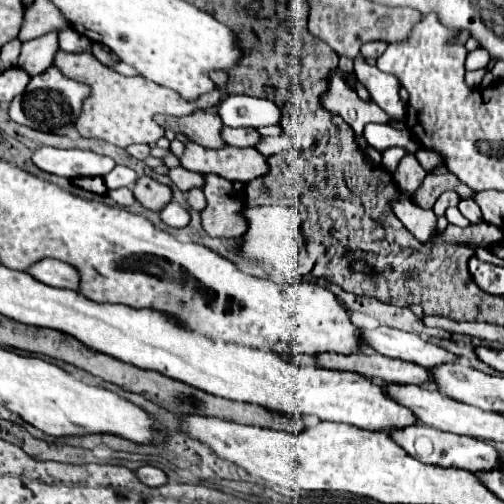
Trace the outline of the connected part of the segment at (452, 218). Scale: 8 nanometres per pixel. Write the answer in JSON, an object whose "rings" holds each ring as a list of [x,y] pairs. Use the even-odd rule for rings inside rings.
{"rings":[[[457,207],[448,208],[445,211],[445,217],[450,224],[456,226],[468,226],[470,222],[460,213]]]}

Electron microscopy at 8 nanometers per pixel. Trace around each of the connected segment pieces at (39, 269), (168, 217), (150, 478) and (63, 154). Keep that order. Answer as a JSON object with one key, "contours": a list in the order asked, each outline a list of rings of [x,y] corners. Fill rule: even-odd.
{"contours":[[[[43,258],[43,260],[35,262],[33,266],[29,266],[25,272],[47,286],[73,288],[73,290],[77,288],[77,270],[73,270],[73,266],[69,266],[65,262]]],[[[169,202],[161,212],[159,212],[161,220],[167,224],[167,226],[173,226],[173,228],[183,228],[189,224],[189,212],[179,206],[177,202]]],[[[143,466],[135,474],[137,474],[137,480],[139,482],[145,482],[145,486],[151,486],[151,488],[163,486],[167,482],[165,472],[159,470],[159,468],[153,468],[153,466]]],[[[43,146],[33,152],[33,164],[49,174],[57,174],[63,178],[79,178],[79,176],[105,176],[113,170],[115,162],[107,156],[99,156],[87,150],[61,150]]]]}

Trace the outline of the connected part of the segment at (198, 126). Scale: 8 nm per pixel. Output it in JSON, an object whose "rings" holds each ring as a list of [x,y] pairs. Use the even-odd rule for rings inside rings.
{"rings":[[[193,112],[189,116],[163,116],[157,114],[155,122],[163,126],[165,130],[173,130],[175,134],[183,134],[187,140],[193,140],[205,148],[221,148],[225,142],[221,142],[221,128],[223,122],[219,114],[213,112]]]}

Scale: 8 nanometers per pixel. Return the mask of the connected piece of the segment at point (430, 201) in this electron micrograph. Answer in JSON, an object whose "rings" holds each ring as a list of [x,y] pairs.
{"rings":[[[429,174],[413,194],[413,202],[423,208],[433,208],[435,200],[447,190],[459,190],[459,182],[453,174]]]}

